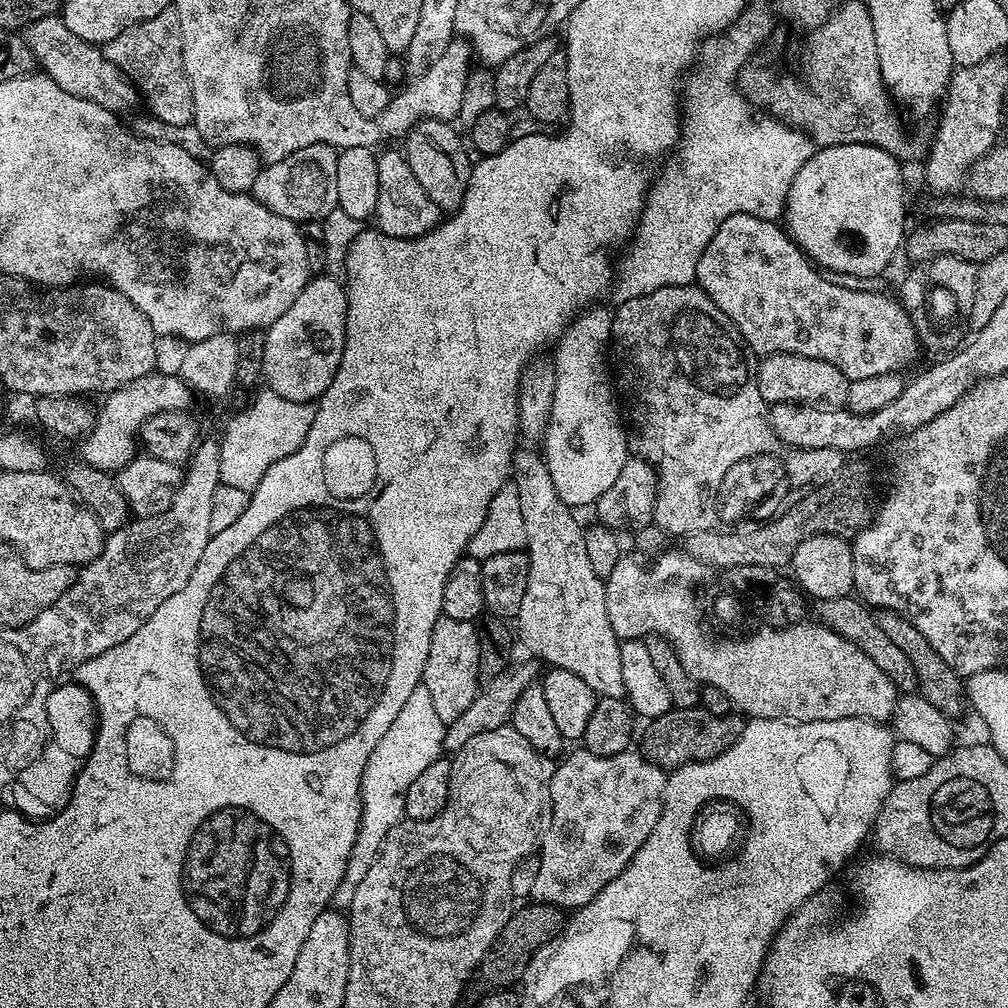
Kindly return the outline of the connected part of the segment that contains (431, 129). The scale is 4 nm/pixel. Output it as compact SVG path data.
M420 120L409 129L407 136L402 140L404 158L410 170L414 170L414 178L418 178L430 202L434 202L434 206L438 206L444 214L451 214L462 206L462 198L466 194L472 173L473 161L468 160L469 149L466 144L464 149L459 134L461 135L446 121Z

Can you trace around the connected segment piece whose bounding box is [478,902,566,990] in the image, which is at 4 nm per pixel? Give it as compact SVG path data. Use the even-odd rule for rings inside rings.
M528 902L525 908L517 907L512 916L502 926L498 938L490 946L490 950L482 958L478 969L478 980L488 990L508 990L519 985L524 978L524 971L530 966L532 955L546 942L550 942L563 930L566 916L561 909L555 908L553 904L542 904L539 902Z

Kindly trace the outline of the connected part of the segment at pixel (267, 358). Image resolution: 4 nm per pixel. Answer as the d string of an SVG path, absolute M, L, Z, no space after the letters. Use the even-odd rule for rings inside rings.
M313 275L302 294L294 298L294 306L290 306L290 310L286 310L286 314L266 330L262 380L271 391L282 394L282 398L290 398L290 402L310 404L319 401L340 365L348 293L337 277L336 281L328 275Z

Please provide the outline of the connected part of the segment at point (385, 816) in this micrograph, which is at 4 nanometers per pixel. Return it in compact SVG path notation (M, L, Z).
M423 686L416 688L410 698L398 710L398 718L390 722L390 730L382 734L378 746L374 746L374 754L366 762L366 770L362 774L360 787L360 833L354 842L354 850L346 866L346 874L332 895L331 907L346 910L354 902L354 890L358 890L358 882L366 878L366 870L374 862L386 834L394 825L405 819L406 790L430 762L441 759L444 752L444 729L442 718L434 711L430 692Z

